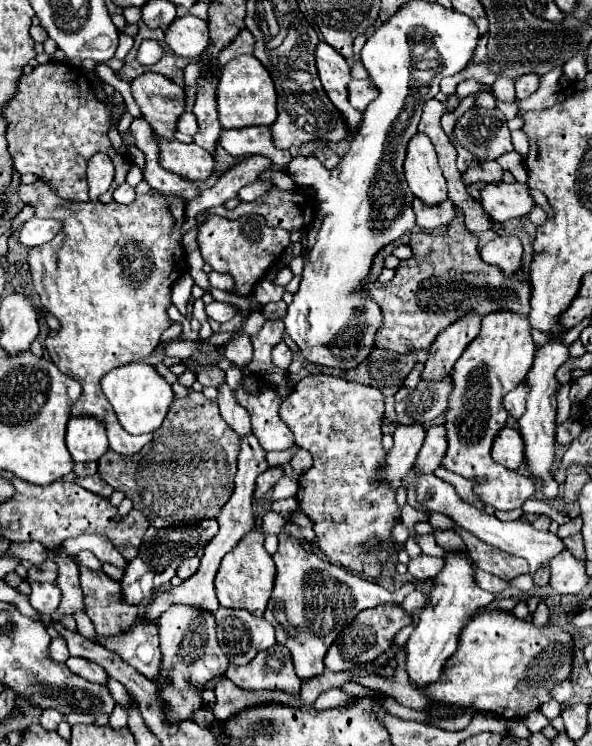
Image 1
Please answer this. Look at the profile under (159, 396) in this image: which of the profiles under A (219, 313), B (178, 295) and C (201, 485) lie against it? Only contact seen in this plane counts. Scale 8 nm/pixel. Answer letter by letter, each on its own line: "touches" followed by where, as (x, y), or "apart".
A: apart
B: apart
C: touches (165, 416)

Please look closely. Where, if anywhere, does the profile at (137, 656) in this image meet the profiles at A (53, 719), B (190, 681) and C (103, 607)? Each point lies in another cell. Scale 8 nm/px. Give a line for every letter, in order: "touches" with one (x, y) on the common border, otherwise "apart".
A: apart
B: touches (160, 651)
C: touches (121, 634)

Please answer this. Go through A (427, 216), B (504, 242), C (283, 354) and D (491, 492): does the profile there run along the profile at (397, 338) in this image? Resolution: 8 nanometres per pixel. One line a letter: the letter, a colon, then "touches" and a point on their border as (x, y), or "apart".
A: touches (454, 215)
B: touches (497, 266)
C: apart
D: touches (505, 310)

